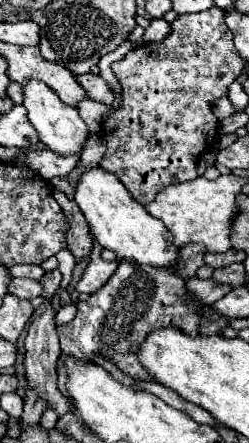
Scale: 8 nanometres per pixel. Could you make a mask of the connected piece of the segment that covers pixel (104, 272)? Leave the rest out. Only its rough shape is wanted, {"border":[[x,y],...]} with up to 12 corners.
{"border":[[93,240],[91,262],[77,282],[77,292],[95,294],[117,262],[101,258],[101,246]]}

